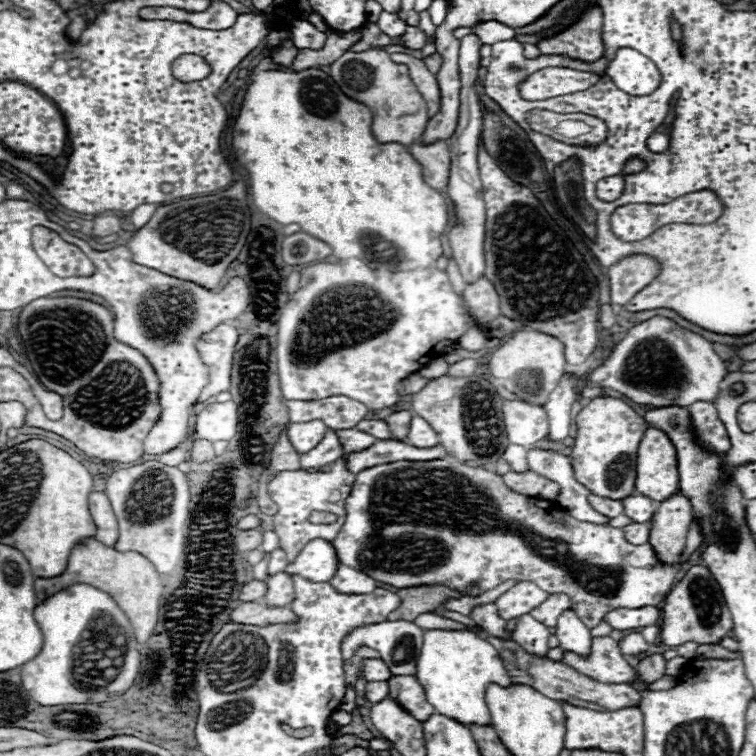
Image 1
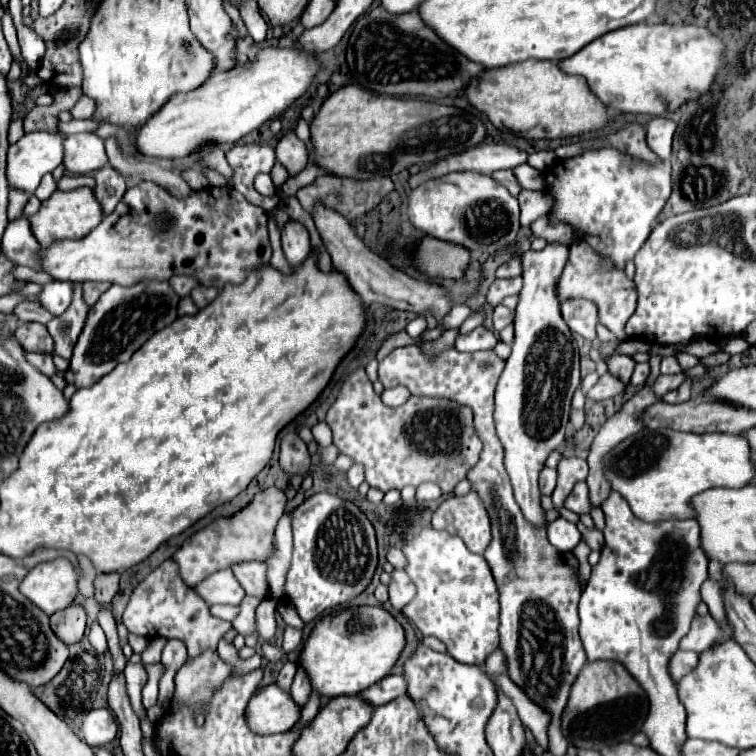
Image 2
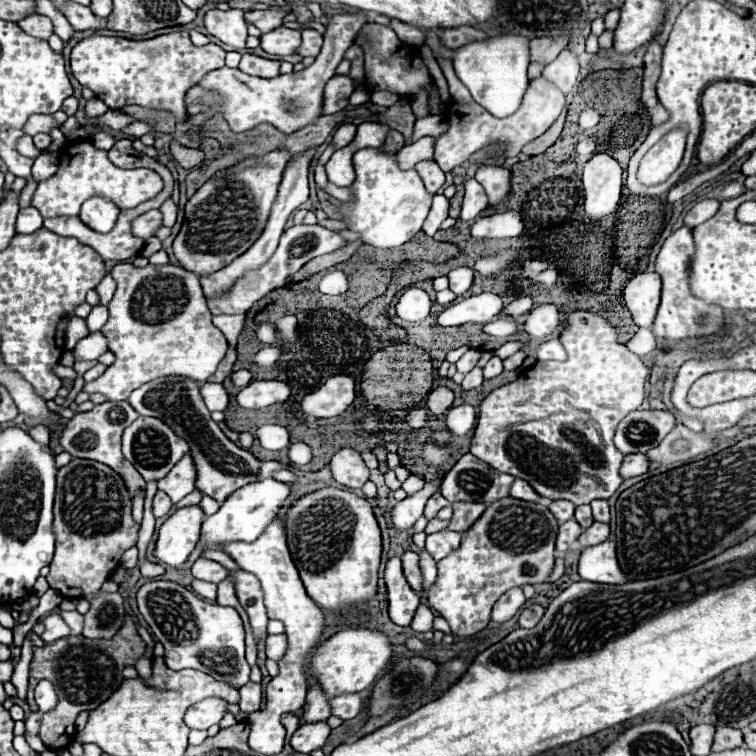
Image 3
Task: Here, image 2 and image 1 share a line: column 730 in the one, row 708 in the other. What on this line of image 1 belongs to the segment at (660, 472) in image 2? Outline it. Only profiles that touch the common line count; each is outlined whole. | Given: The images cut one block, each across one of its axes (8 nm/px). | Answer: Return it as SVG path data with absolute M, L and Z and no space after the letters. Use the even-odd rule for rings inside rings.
M424 630L416 678L436 712L456 718L462 724L490 724L490 712L484 702L486 686L490 682L500 686L512 684L494 646L472 630Z

